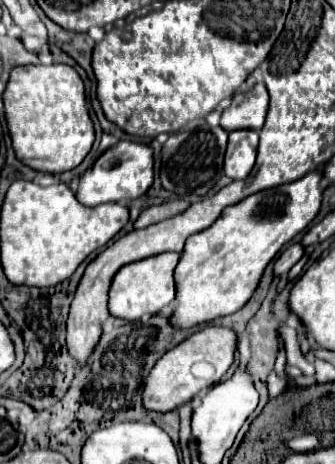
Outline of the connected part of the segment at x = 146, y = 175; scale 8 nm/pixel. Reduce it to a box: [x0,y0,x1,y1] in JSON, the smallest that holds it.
[76,140,154,206]

